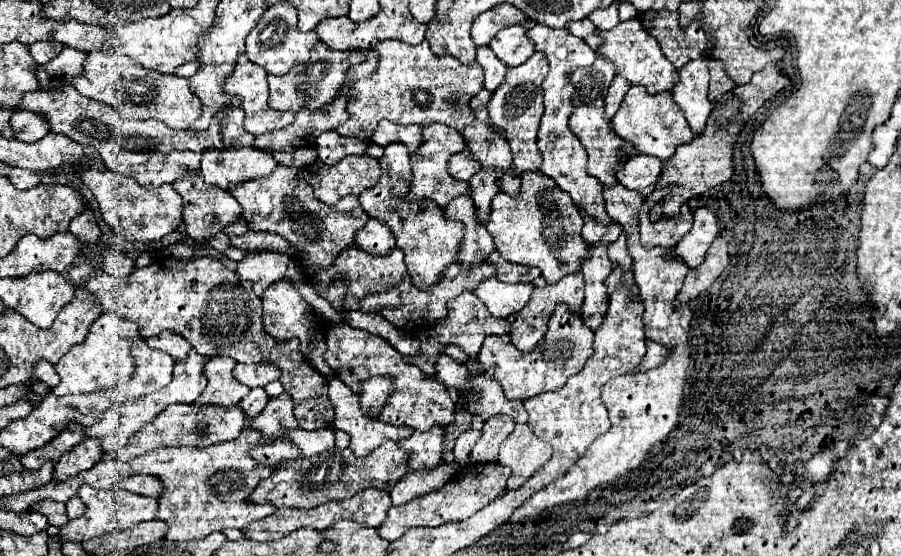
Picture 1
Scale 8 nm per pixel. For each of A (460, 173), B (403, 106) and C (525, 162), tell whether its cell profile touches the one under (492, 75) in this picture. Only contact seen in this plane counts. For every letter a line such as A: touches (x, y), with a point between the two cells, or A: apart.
A: apart
B: touches (483, 72)
C: touches (501, 81)

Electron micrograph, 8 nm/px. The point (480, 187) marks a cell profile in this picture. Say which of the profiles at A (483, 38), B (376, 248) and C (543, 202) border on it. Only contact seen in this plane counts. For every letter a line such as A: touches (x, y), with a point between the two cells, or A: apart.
A: apart
B: apart
C: touches (490, 206)

